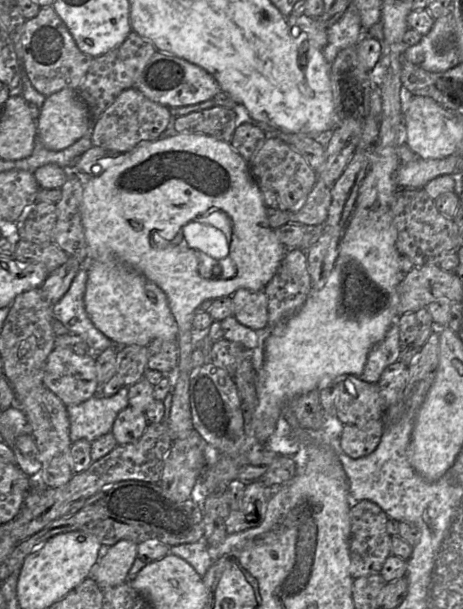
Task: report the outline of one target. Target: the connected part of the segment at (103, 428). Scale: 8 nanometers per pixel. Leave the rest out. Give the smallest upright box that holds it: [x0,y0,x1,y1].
[67,387,129,442]

